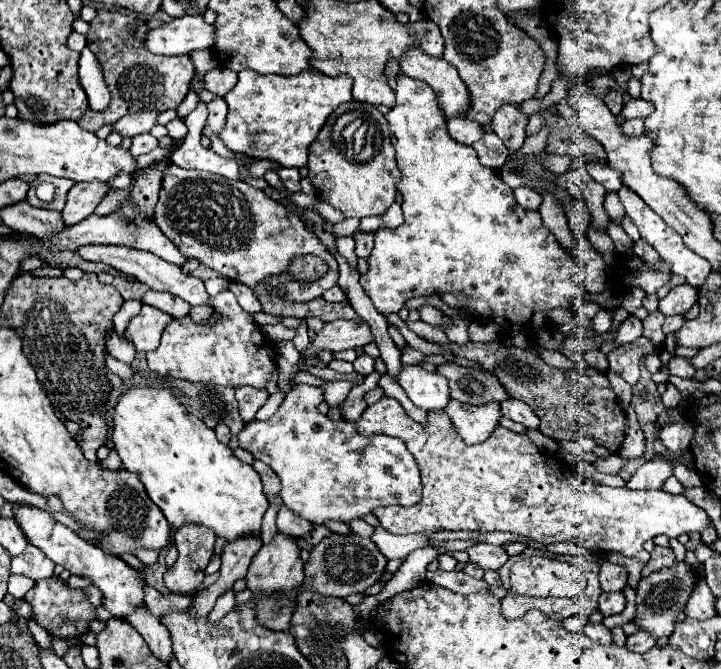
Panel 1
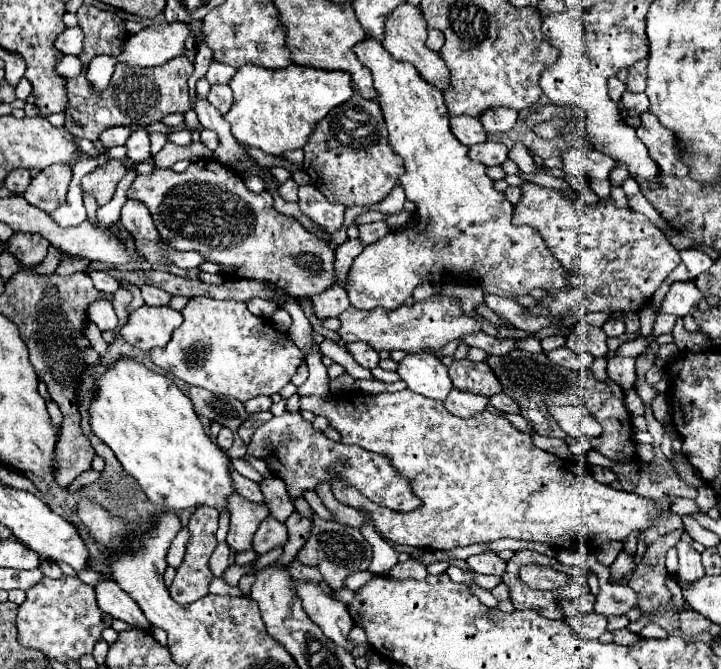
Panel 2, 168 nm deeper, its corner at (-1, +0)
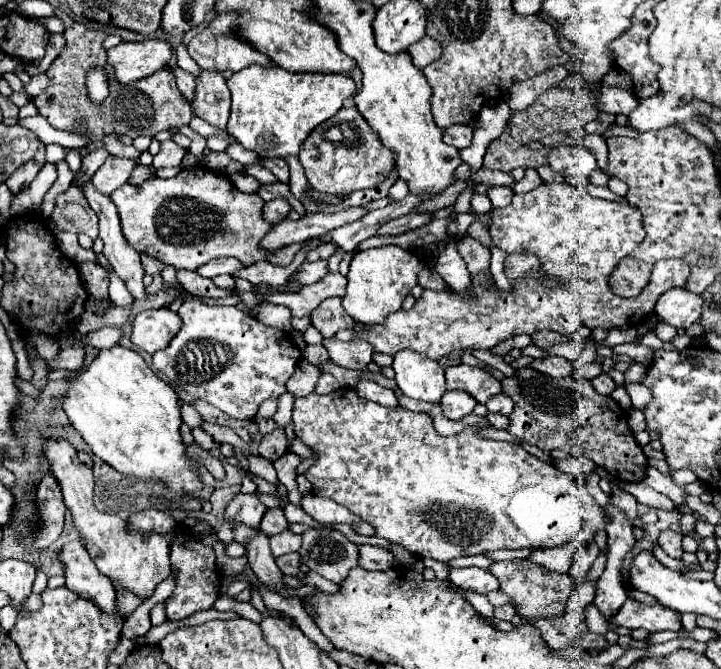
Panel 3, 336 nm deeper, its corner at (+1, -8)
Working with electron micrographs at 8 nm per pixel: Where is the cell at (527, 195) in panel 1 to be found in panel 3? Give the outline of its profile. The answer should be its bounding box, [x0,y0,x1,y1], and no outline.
[488,186,512,208]

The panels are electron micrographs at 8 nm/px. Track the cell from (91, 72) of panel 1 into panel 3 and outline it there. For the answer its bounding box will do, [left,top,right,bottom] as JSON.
[24,76,46,96]

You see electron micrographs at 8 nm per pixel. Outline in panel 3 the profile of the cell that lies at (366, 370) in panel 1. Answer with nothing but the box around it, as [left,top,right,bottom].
[324,338,372,370]

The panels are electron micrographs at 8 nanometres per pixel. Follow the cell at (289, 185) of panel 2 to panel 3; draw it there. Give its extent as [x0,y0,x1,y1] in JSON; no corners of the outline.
[264,198,292,224]

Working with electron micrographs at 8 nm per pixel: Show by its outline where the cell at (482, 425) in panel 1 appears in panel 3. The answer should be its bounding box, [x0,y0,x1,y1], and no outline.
[440,392,476,420]

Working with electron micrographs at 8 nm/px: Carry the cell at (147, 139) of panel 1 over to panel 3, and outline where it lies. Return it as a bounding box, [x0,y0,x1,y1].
[102,134,140,160]

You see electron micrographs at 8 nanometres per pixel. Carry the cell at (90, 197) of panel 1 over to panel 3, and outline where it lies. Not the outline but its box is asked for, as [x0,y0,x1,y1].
[92,156,138,194]

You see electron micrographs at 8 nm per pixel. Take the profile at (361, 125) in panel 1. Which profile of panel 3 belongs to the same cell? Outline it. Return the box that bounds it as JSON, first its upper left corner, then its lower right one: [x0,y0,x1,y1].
[298,106,394,196]

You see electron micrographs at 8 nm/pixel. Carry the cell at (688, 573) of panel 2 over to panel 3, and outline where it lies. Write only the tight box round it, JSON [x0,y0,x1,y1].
[658,530,684,558]

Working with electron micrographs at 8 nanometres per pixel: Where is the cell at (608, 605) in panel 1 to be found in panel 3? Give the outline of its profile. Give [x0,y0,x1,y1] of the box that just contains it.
[610,600,682,632]

